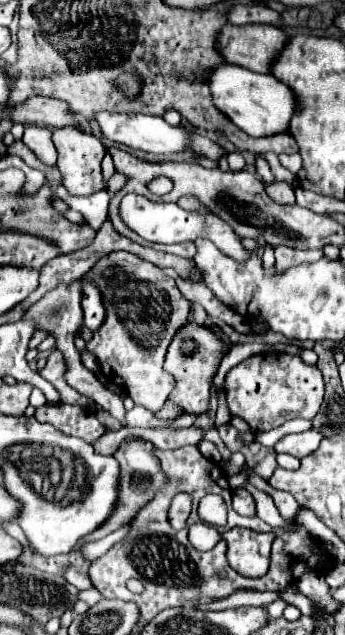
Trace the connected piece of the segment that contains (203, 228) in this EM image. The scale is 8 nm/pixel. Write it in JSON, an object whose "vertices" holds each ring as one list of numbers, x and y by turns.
{"vertices":[[125,194,119,204,119,216,129,230,137,232,141,238,151,240,151,242,175,244,175,242,197,240,201,236,201,238,209,238,215,246,219,246,219,250,223,250,225,254,231,254,233,258,247,258,247,254,249,254,241,246,239,236,233,234,231,226,227,226,227,222,219,220,217,216,209,214,207,210,187,212,187,210,181,210,177,203,151,202,139,194]]}

